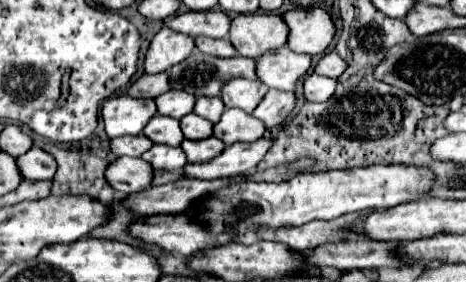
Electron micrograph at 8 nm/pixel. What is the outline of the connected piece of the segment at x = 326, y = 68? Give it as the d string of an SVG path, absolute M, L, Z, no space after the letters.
M328 52L328 54L318 62L318 66L314 68L314 72L320 74L320 76L328 76L328 78L340 78L342 72L346 70L346 66L348 66L348 64L346 64L336 52Z

